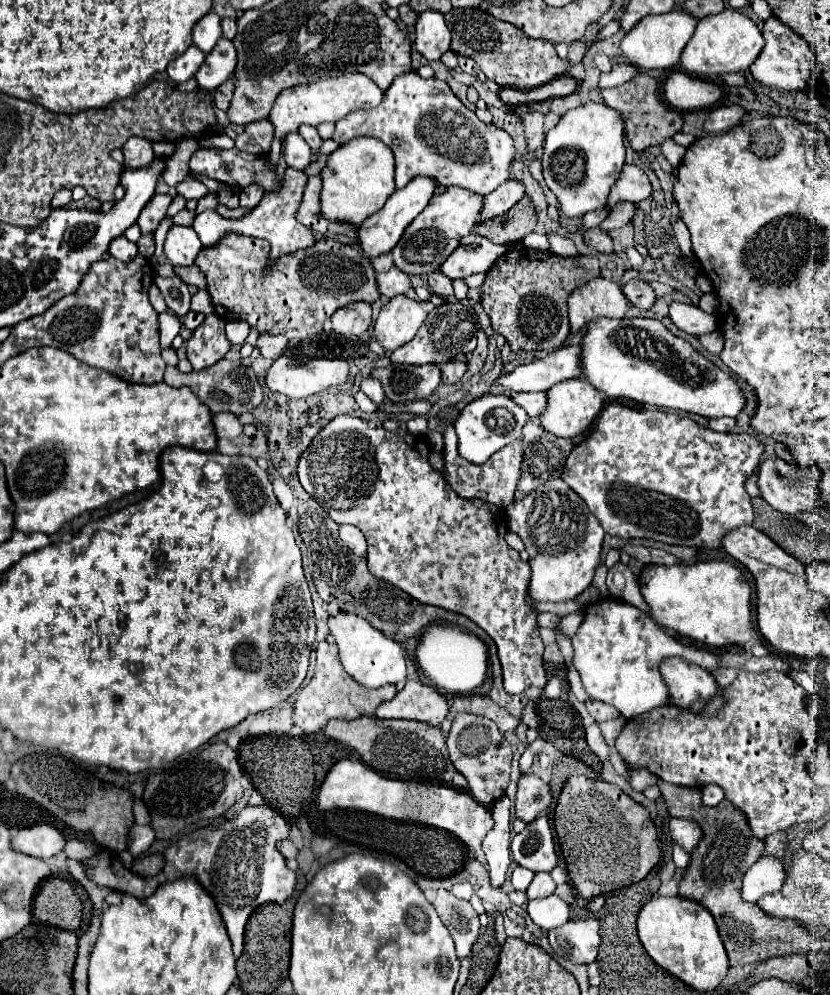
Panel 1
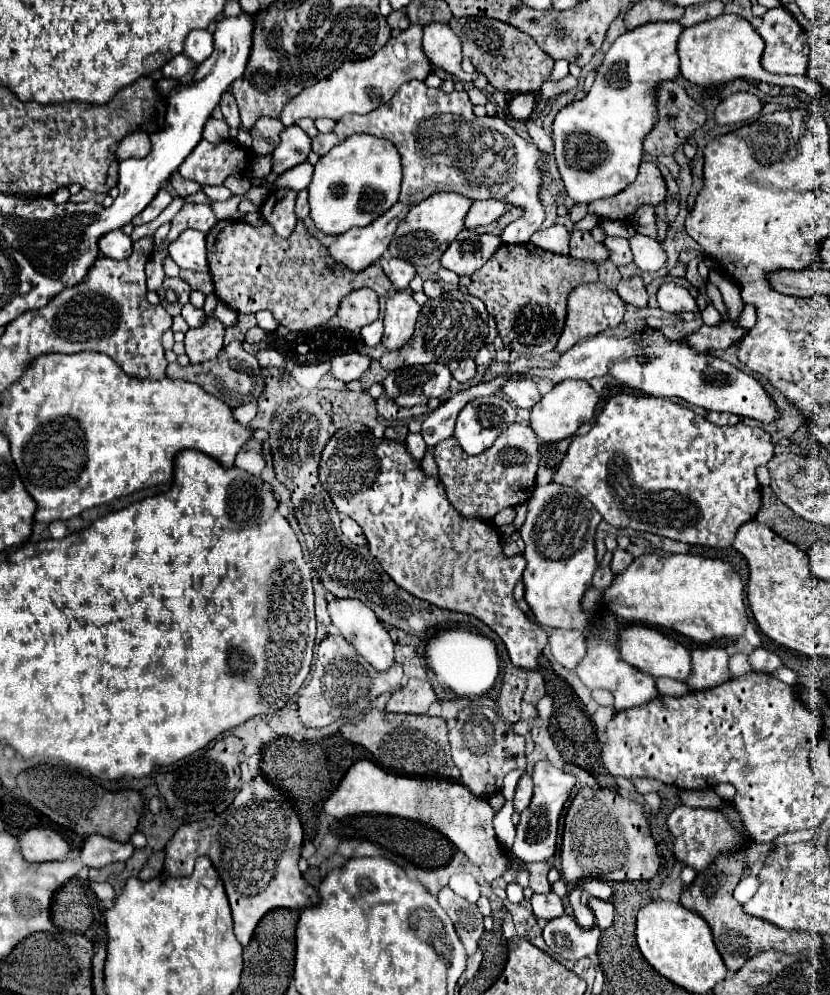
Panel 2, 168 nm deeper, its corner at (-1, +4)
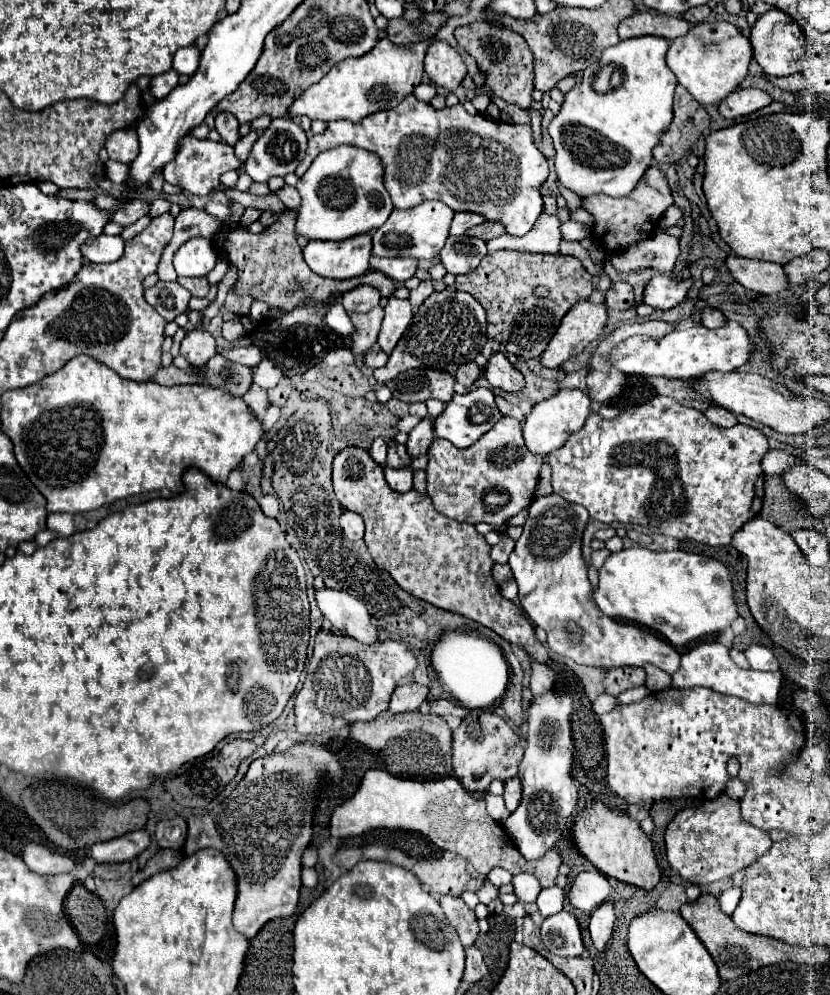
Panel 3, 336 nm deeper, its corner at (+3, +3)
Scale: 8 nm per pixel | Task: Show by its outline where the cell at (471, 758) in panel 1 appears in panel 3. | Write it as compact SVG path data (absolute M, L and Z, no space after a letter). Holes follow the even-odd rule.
M471 710L461 726L453 730L453 770L455 778L469 792L485 792L493 780L517 776L517 768L525 750L525 740L495 712Z

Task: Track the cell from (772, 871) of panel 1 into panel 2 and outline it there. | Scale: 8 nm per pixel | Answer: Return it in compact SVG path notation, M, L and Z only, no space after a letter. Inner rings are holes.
M747 875L739 881L739 885L735 887L733 891L733 897L739 901L739 903L747 903L753 893L757 893L757 885L759 885L759 877L757 875Z

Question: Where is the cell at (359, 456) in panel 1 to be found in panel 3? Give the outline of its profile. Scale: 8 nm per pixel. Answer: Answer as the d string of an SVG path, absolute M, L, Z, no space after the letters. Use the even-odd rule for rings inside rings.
M345 448L343 452L339 452L335 456L333 462L333 490L337 494L337 500L351 512L357 512L363 520L365 520L365 544L369 554L373 556L375 564L383 570L387 570L393 580L409 594L437 606L449 612L457 612L463 614L487 628L491 628L493 632L497 632L501 638L513 642L513 644L521 644L525 646L525 650L539 662L549 664L549 652L547 648L543 648L543 644L537 642L535 638L535 630L531 626L531 622L523 616L523 612L509 600L505 600L499 592L499 586L493 582L491 578L491 568L493 568L493 560L489 558L489 550L491 546L485 542L485 538L475 530L475 526L471 524L461 524L457 520L445 518L441 516L431 500L427 496L417 494L415 490L409 490L407 494L397 494L395 490L389 488L389 484L385 482L383 476L383 468L377 466L369 452L359 450L359 448Z

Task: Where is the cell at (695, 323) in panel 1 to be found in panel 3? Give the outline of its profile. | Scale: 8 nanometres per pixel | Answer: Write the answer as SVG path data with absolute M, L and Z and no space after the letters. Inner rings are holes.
M657 274L649 280L643 292L643 302L647 302L651 308L673 308L687 296L689 288L691 280L677 282L671 276Z

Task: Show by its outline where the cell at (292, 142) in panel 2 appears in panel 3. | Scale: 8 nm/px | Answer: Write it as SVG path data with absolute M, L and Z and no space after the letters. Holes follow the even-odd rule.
M273 118L271 126L261 132L257 142L251 148L249 158L245 160L245 172L253 178L253 182L267 182L273 176L285 178L287 174L295 172L299 162L305 158L307 150L307 134L297 126L291 118Z

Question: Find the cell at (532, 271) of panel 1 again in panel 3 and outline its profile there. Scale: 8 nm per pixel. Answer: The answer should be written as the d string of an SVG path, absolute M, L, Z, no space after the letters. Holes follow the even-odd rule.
M499 250L487 254L477 270L457 276L455 288L469 292L487 312L487 336L501 342L507 352L529 360L543 354L549 340L557 332L561 318L579 300L587 300L593 292L591 276L573 256L565 254L531 254ZM535 288L547 288L547 296L535 296Z

